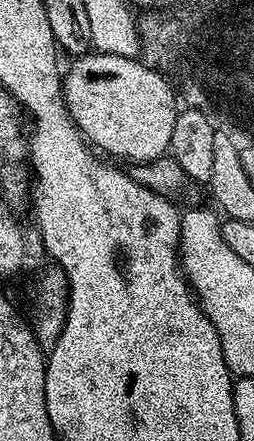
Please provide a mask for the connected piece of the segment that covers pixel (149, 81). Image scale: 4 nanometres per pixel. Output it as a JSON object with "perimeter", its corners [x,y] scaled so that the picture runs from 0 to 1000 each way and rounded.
{"perimeter":[[[366,116],[343,127],[319,127],[280,138],[283,147],[260,154],[244,172],[244,215],[252,220],[252,238],[268,245],[276,268],[303,286],[315,288],[319,299],[331,302],[331,315],[346,320],[350,329],[394,331],[390,342],[421,349],[429,356],[472,363],[520,363],[516,367],[547,367],[559,372],[587,372],[598,363],[626,363],[661,345],[669,331],[669,304],[685,304],[685,277],[693,274],[693,259],[701,252],[701,218],[685,206],[677,190],[665,188],[657,175],[634,163],[618,163],[606,154],[587,154],[567,143],[563,134],[524,132],[516,127],[453,127],[449,122],[417,122],[413,118]]]}

